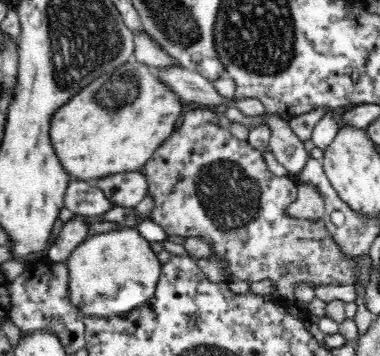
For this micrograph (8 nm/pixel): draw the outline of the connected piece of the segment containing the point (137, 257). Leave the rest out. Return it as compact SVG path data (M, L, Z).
M133 227L87 237L65 261L67 293L73 308L83 317L109 318L131 315L132 310L147 302L155 292L162 266L149 243Z

